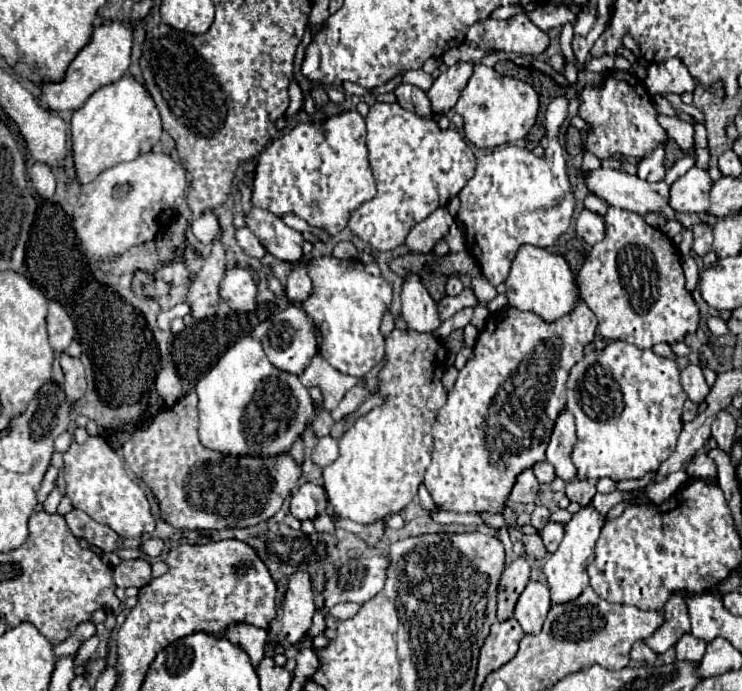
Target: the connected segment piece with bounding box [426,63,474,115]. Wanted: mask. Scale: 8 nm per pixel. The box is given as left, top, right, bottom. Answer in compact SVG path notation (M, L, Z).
M456 63L448 71L440 73L440 77L434 81L430 91L426 93L430 99L432 111L436 115L446 113L456 105L462 89L466 87L472 75L472 67L474 67L472 63Z

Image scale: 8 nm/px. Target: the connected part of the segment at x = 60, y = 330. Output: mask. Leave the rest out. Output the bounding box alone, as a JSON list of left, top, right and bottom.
[46,303,76,355]

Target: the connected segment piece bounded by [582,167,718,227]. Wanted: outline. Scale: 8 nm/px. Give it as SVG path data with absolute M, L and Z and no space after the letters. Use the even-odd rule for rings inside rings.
M604 167L582 173L582 177L584 177L584 183L588 187L588 193L592 193L592 195L604 199L608 205L614 205L614 207L620 207L620 209L628 209L628 211L634 211L634 213L640 213L640 215L644 215L648 211L660 211L668 219L678 219L684 227L692 227L694 223L710 223L710 225L714 225L718 221L718 217L708 212L694 213L694 215L676 215L668 205L668 185L664 181L648 183L648 181L638 179L636 175L628 175L624 171L604 169Z

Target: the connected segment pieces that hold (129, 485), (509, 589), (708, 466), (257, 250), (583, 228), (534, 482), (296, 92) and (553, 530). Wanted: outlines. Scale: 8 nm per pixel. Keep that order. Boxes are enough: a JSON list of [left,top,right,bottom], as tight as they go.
[[64,437,156,539],[498,557,530,621],[684,451,716,481],[236,227,266,261],[576,209,604,245],[508,469,540,503],[286,79,302,117],[540,523,564,553]]

